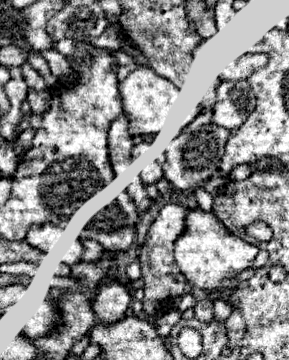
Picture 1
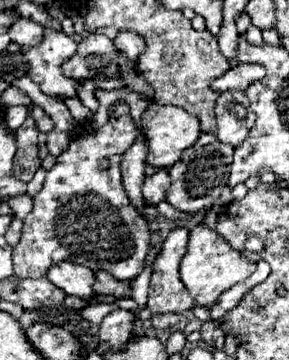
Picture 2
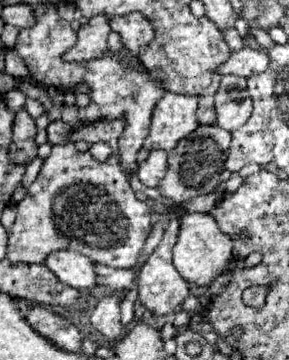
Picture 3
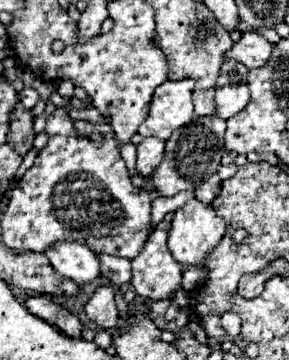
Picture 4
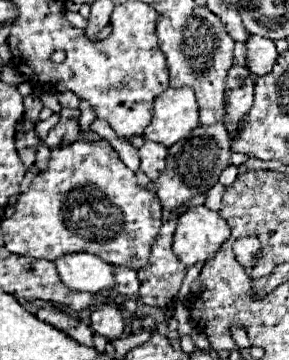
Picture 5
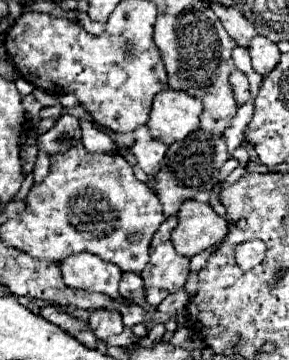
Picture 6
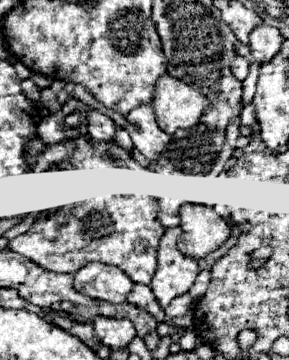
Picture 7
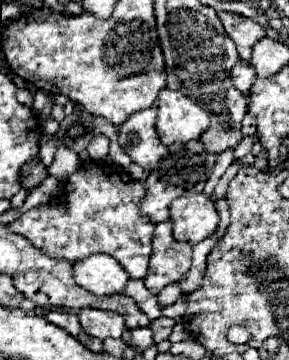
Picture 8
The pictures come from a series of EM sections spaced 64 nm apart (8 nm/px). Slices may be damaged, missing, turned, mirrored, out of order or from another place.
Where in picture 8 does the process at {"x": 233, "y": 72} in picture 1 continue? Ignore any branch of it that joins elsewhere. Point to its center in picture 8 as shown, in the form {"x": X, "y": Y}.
{"x": 269, "y": 58}

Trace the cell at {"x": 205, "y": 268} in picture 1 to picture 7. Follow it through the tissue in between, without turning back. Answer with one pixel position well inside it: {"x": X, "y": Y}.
{"x": 203, "y": 232}

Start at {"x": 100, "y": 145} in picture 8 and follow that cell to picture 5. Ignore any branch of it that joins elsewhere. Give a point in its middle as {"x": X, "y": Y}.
{"x": 87, "y": 114}

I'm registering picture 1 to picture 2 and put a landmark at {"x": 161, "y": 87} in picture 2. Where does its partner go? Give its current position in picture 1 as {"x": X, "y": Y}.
{"x": 144, "y": 48}

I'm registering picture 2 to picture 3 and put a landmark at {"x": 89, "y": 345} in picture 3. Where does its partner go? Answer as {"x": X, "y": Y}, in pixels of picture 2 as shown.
{"x": 95, "y": 358}

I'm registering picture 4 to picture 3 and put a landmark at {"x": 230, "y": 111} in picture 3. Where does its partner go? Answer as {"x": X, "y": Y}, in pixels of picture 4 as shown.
{"x": 227, "y": 101}

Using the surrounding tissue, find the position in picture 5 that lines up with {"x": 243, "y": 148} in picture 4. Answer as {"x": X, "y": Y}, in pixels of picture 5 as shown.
{"x": 248, "y": 155}

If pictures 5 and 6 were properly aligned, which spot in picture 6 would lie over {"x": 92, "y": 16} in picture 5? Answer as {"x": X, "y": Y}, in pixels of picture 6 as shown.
{"x": 92, "y": 16}

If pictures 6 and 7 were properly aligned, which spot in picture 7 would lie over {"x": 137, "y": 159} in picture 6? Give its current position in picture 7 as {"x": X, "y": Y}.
{"x": 140, "y": 146}

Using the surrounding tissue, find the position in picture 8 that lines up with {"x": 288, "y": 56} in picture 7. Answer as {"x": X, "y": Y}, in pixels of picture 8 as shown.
{"x": 288, "y": 72}

